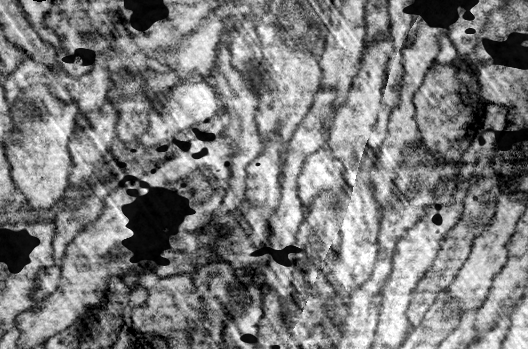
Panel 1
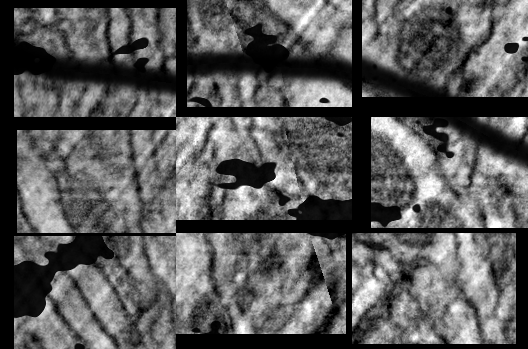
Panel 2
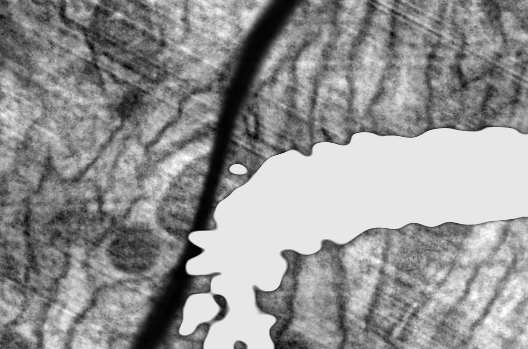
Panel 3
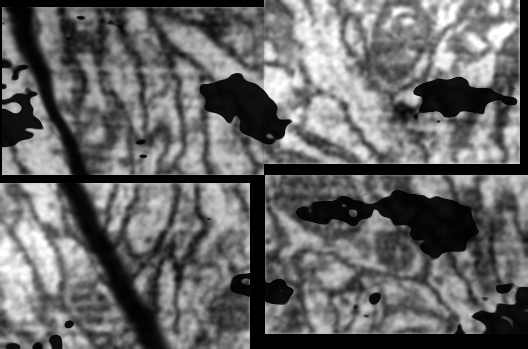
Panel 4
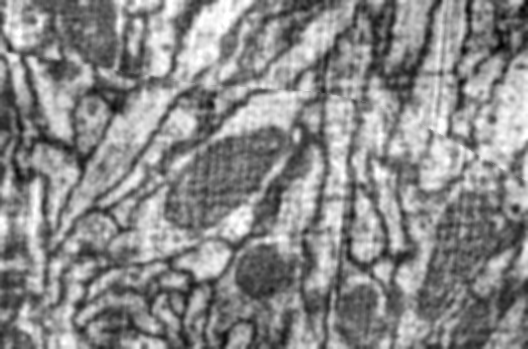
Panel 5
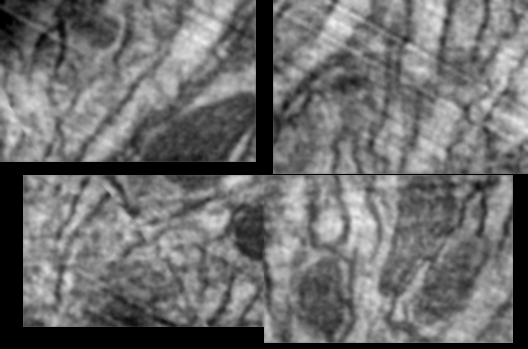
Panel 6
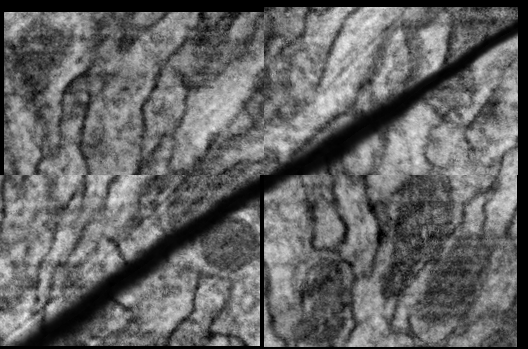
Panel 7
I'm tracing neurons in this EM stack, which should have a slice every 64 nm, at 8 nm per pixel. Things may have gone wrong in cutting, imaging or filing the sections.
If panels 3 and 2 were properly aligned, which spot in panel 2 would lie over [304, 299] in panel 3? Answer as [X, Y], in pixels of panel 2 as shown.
[197, 255]

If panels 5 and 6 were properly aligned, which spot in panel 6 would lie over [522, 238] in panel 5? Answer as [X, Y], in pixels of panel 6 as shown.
[485, 214]

